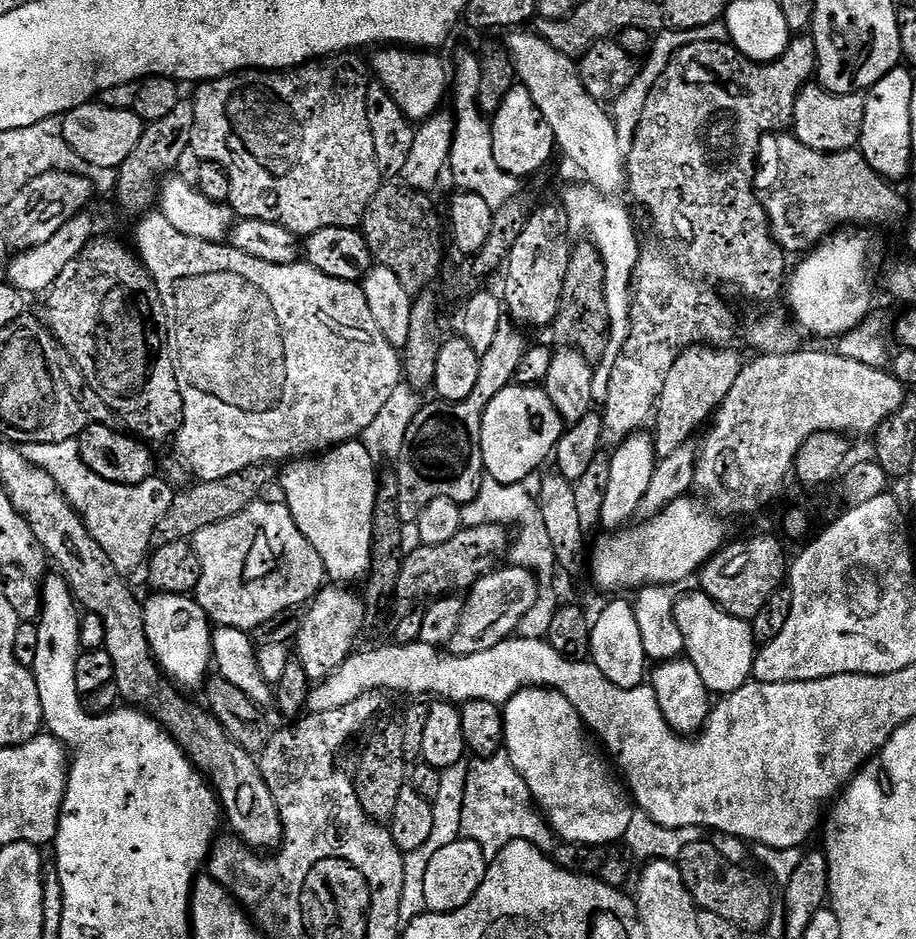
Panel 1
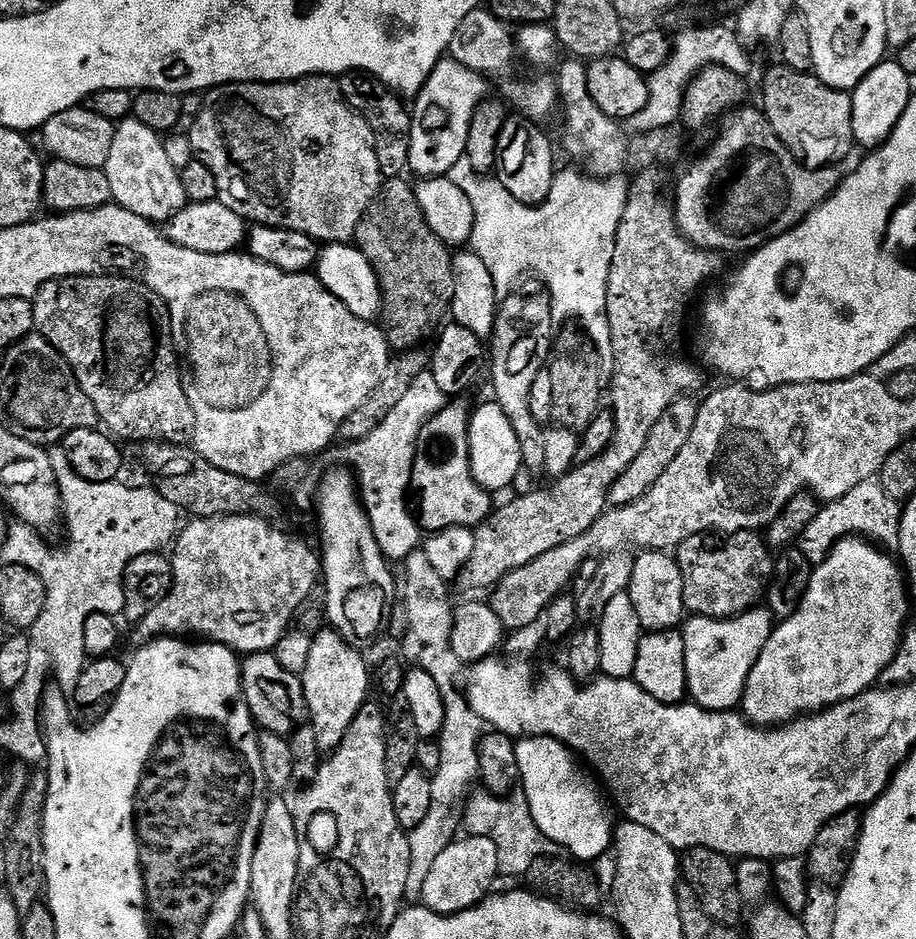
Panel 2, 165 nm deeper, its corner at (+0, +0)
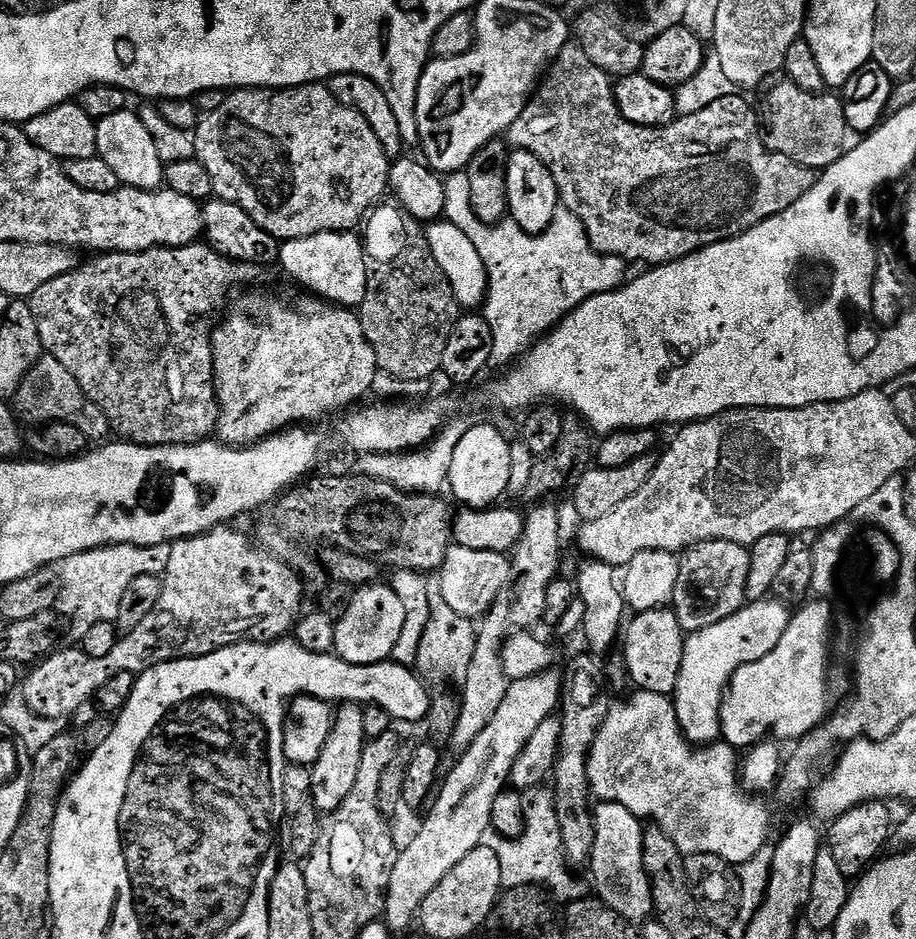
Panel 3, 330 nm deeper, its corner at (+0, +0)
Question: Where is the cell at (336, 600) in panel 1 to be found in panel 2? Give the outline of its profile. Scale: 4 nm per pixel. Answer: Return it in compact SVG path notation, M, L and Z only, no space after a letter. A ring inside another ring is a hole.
M328 626L312 636L310 659L306 662L306 670L302 674L304 693L308 703L308 720L314 726L314 734L318 734L318 746L321 753L324 754L331 754L340 747L340 743L343 742L344 735L350 730L355 716L370 700L370 694L368 694L368 680L370 684L368 664L364 661L363 654L358 649L351 648L339 635L343 636L335 627Z

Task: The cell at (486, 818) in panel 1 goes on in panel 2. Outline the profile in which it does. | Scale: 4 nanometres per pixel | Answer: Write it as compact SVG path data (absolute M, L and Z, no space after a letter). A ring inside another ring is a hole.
M483 790L476 791L471 793L463 809L462 824L465 829L468 827L467 835L490 838L490 842L498 846L501 877L523 877L530 870L532 863L539 856L545 855L550 848L549 840L544 837L542 830L538 830L534 822L534 814L530 814L528 799L523 794L495 796Z

